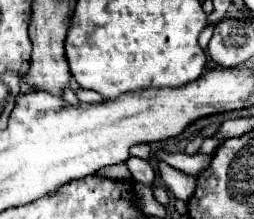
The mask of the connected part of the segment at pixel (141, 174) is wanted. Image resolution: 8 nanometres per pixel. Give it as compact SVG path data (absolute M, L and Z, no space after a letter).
M132 156L126 162L126 166L128 166L128 170L130 170L130 174L136 182L142 182L142 184L148 184L148 186L154 182L154 170L146 160L140 160L140 158Z

